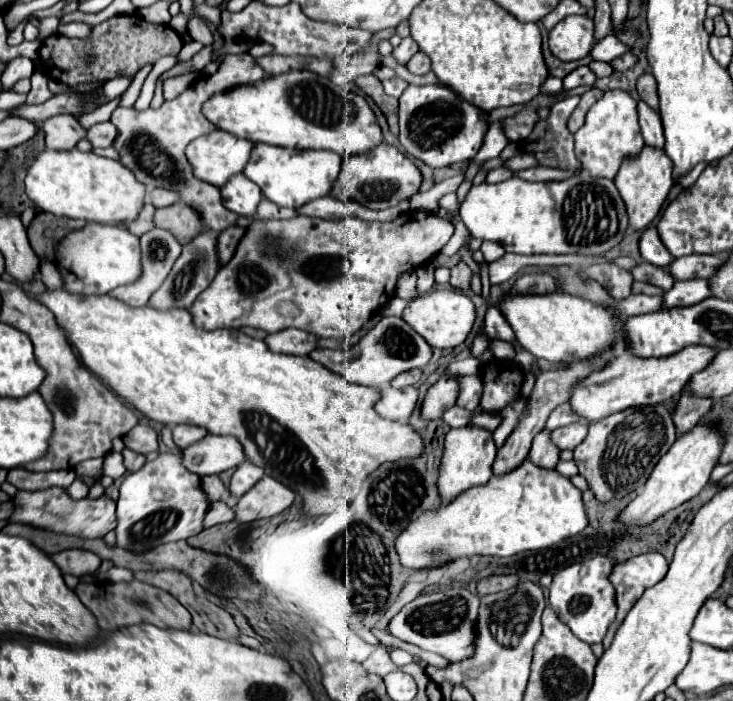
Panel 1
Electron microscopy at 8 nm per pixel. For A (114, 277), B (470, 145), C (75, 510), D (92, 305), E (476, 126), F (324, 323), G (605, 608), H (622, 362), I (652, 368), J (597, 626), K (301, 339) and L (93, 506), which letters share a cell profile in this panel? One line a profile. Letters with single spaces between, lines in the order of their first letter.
A
B E
C L
D
F
G J
H I
K

